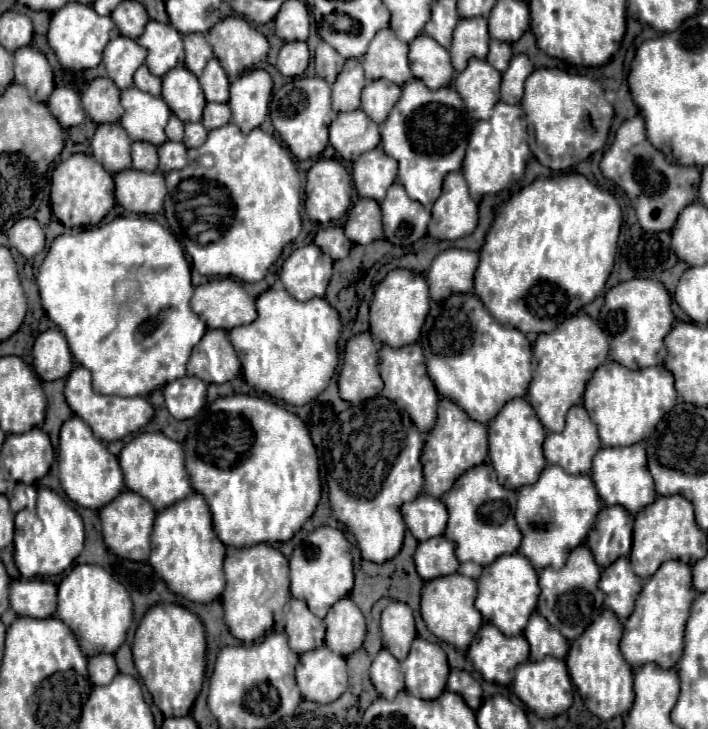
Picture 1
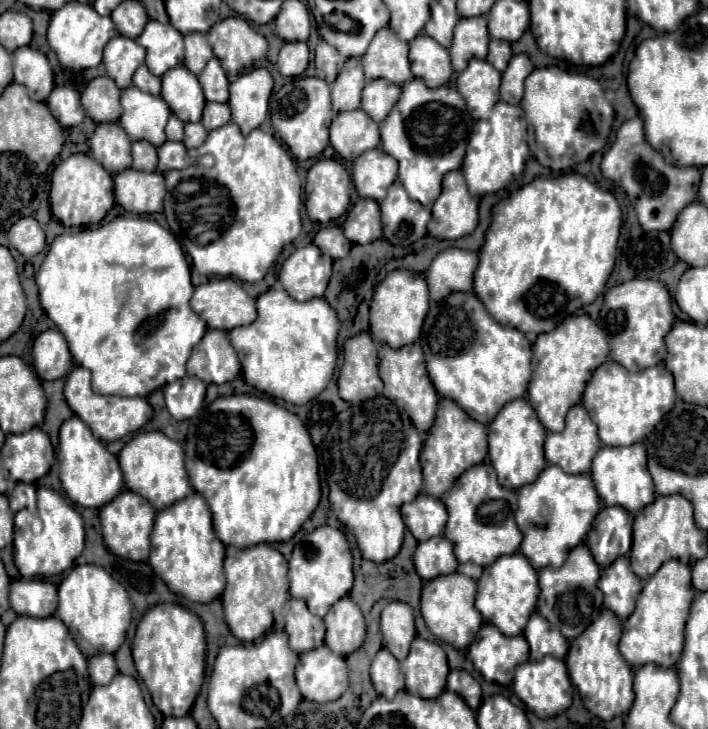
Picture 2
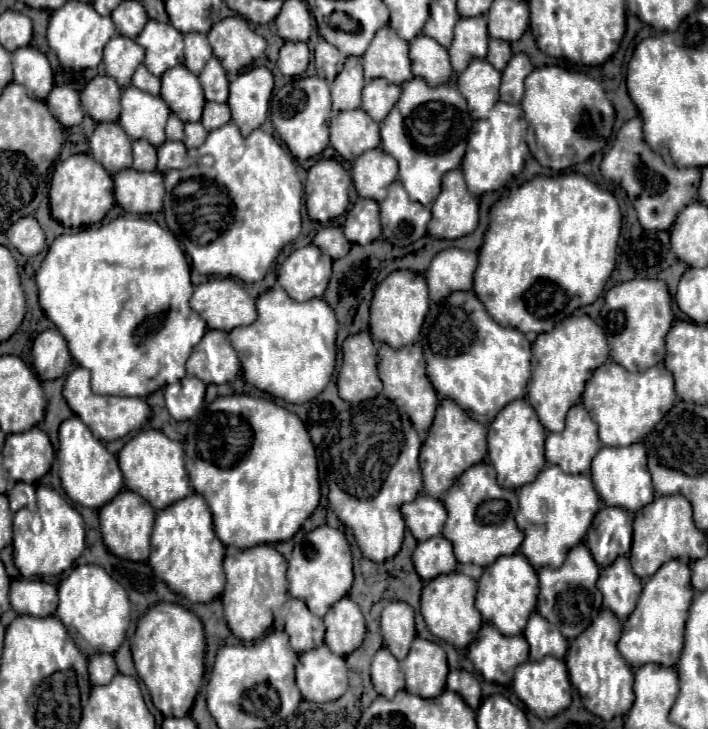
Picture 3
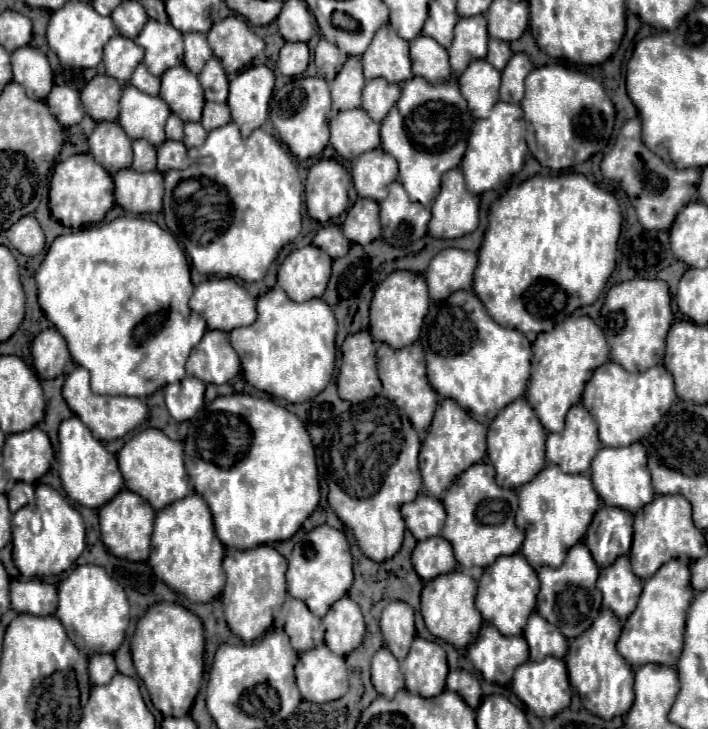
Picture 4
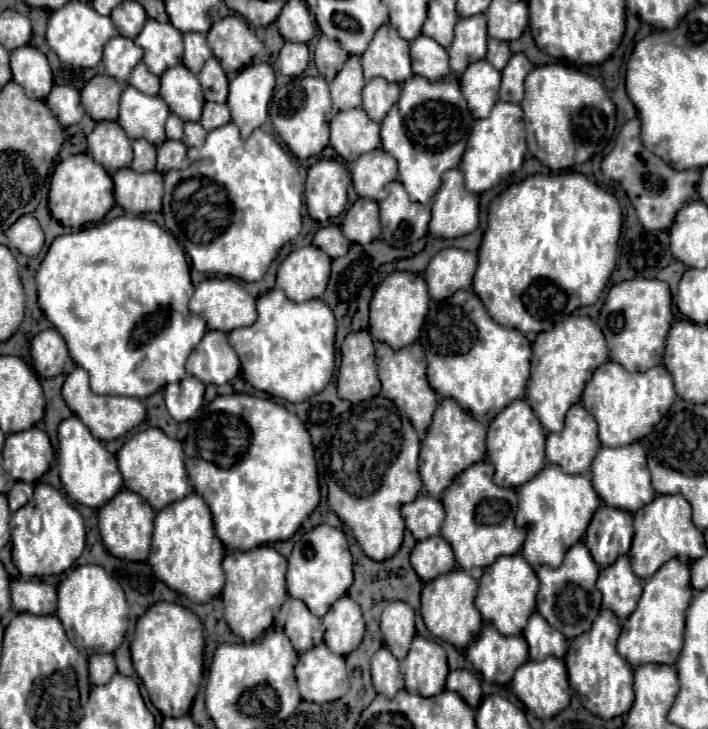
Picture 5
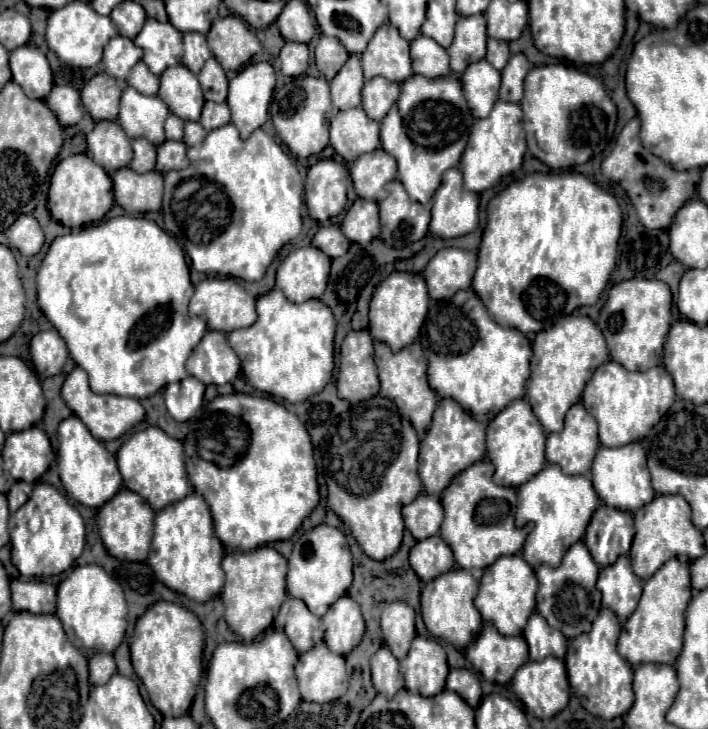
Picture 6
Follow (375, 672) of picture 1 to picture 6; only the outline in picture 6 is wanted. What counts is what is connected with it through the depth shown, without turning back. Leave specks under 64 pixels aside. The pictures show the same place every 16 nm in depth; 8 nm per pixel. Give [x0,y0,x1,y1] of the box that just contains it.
[370,646,404,698]

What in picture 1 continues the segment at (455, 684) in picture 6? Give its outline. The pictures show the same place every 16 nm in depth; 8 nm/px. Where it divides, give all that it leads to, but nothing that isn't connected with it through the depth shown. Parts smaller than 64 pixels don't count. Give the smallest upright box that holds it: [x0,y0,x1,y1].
[446,670,482,710]

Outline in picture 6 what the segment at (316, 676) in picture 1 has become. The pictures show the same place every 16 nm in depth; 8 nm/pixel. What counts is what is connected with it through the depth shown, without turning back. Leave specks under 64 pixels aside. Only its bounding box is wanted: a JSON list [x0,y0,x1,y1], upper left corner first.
[296,644,348,702]

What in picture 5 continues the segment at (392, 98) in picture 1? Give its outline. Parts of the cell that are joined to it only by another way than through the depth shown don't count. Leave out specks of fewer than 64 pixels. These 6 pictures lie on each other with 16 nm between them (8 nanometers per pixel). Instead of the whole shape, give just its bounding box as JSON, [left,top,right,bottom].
[362,78,400,122]

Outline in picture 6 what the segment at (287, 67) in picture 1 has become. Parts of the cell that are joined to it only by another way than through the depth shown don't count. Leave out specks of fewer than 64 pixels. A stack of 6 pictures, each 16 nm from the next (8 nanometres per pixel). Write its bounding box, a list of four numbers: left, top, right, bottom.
[280,42,310,76]

